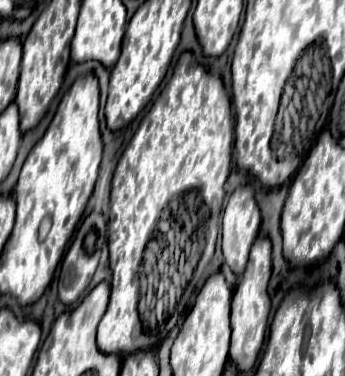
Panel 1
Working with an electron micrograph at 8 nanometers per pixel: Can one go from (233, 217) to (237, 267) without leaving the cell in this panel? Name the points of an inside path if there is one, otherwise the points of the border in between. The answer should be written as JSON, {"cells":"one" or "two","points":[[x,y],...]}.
{"cells":"one","points":[[229,252]]}

